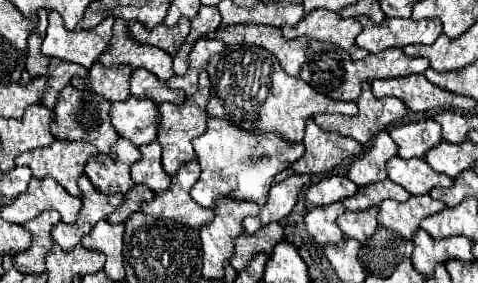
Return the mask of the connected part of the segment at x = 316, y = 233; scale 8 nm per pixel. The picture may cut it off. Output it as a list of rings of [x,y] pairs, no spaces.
[[[336,203],[334,207],[312,207],[304,221],[306,221],[306,229],[308,233],[314,237],[314,241],[318,245],[338,245],[344,235],[336,225],[336,219],[340,213],[344,213],[346,209],[342,207],[342,203]]]

